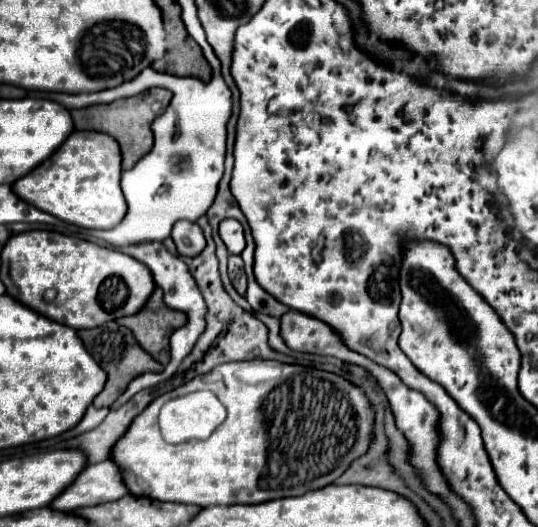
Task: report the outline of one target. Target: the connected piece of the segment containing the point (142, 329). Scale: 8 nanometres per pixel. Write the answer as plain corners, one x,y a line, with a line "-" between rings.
157,287
147,299
145,307
131,315
119,319
121,325
129,327
137,343
161,365
169,363
169,337
175,329
185,325
187,315
183,311
173,311
163,303
163,291

